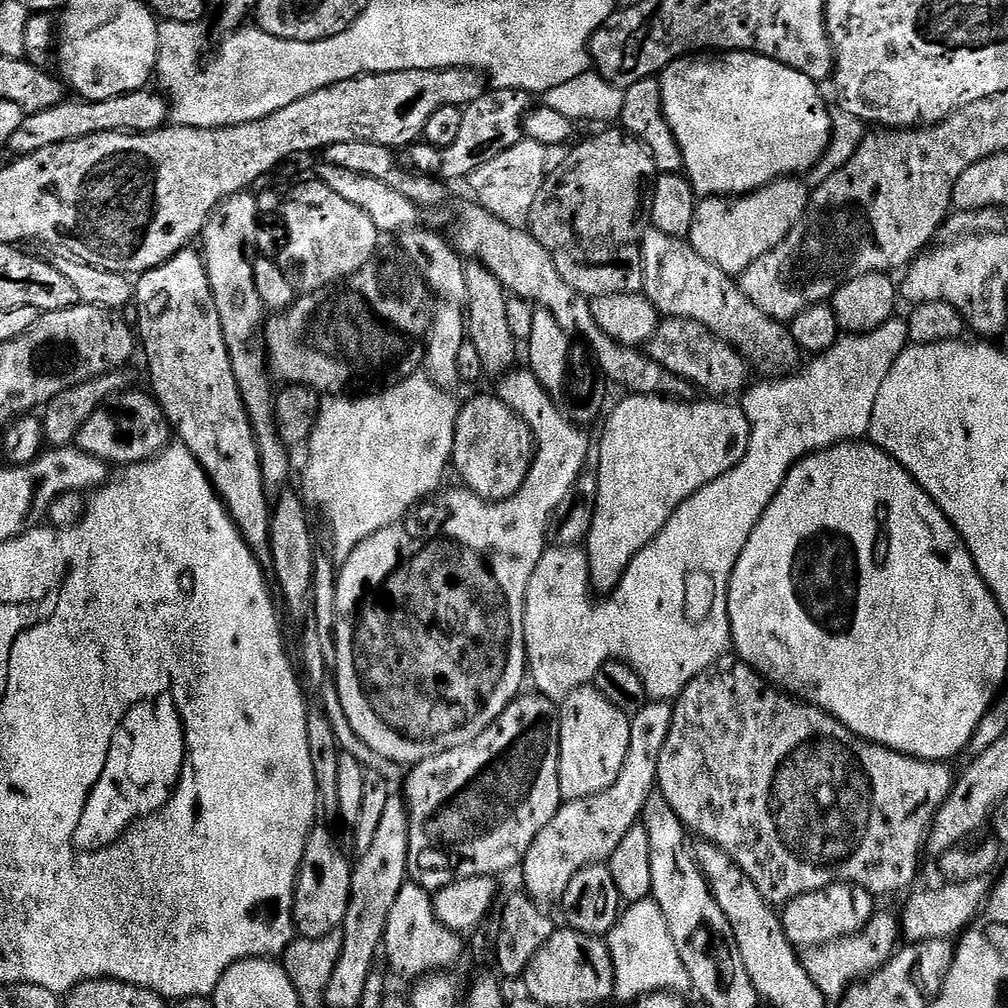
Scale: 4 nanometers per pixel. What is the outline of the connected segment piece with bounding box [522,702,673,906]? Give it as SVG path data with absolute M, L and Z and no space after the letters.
M649 702L631 717L630 750L622 766L622 774L602 794L587 796L581 800L561 803L558 814L538 830L538 838L524 855L523 891L537 904L549 906L563 901L566 890L582 869L592 864L604 864L614 854L618 842L626 830L630 830L644 815L646 802L654 794L658 781L658 762L662 746L666 746L666 734L670 734L673 705L668 702Z

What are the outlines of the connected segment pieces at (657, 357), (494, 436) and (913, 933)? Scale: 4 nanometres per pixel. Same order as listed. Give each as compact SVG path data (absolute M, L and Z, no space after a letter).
M680 316L661 319L646 351L654 362L662 362L666 370L674 370L683 380L689 380L697 389L713 392L713 397L728 398L731 392L743 393L749 387L750 365L732 345L719 340L710 330L698 322L684 320Z
M476 396L457 411L450 461L469 492L493 502L510 498L520 489L536 455L533 425L527 419L524 421L506 401L499 400L504 398L496 396Z
M987 876L973 878L971 882L944 882L941 885L941 888L932 888L929 892L913 891L913 896L905 902L904 913L901 911L898 916L905 941L917 944L923 940L952 940L959 937L988 902L990 880Z

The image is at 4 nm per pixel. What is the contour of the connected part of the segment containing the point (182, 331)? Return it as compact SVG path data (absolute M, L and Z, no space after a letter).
M185 250L174 254L174 258L167 260L162 266L158 266L149 272L139 273L138 279L134 284L134 309L136 308L136 320L140 323L140 332L138 328L138 340L142 345L142 352L148 355L148 372L152 375L151 395L156 397L156 401L162 406L162 410L166 414L168 423L175 435L178 437L179 443L185 444L190 450L190 454L194 454L194 458L202 466L204 473L211 480L213 488L224 502L224 507L228 509L228 514L236 523L236 529L244 536L244 541L248 543L252 553L256 559L261 562L271 561L272 546L270 543L270 526L272 525L272 504L270 503L270 490L264 484L262 478L262 466L260 465L260 451L256 442L256 435L252 429L250 418L246 414L246 406L242 402L242 394L238 390L238 382L234 378L234 370L230 362L230 354L226 346L226 338L222 334L222 322L218 318L218 310L214 306L214 294L210 290L210 278L208 272L204 268L204 257L199 251Z

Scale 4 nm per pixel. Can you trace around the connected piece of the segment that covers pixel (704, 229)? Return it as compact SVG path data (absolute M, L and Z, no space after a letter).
M785 178L775 180L756 192L749 192L742 196L710 196L701 199L694 210L694 222L690 226L687 239L692 248L706 258L706 262L714 262L723 272L736 278L740 273L745 272L758 258L762 258L770 250L774 250L790 234L790 230L803 218L808 211L810 199L810 188L803 179Z

